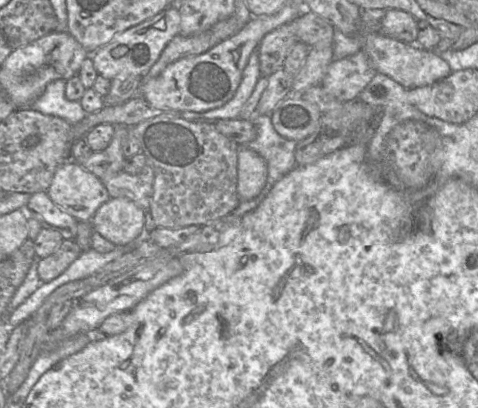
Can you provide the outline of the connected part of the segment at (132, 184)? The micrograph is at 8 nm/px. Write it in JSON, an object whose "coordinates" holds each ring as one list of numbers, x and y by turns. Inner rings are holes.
{"coordinates":[[146,164,137,175,121,170,109,179,101,180,111,198,125,197,138,204,144,211,150,209,155,174,150,164]]}

